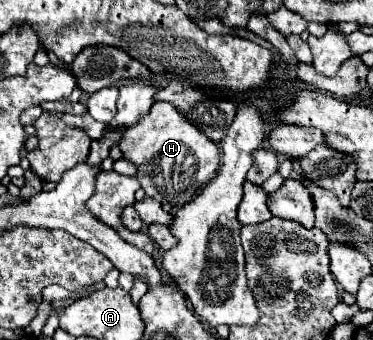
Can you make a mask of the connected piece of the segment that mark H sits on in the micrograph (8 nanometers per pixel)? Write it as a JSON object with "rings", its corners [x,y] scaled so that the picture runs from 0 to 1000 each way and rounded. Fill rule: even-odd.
{"rings":[[[450,300],[408,306],[408,318],[375,341],[370,365],[332,382],[322,441],[332,465],[370,488],[370,529],[391,576],[424,594],[456,594],[466,612],[515,588],[590,488],[579,424]]]}

